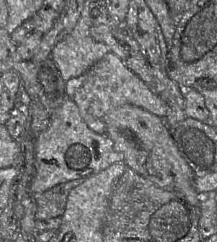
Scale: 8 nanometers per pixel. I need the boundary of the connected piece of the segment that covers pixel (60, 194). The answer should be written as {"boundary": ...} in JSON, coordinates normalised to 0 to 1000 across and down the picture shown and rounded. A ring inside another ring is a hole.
{"boundary":[[[387,736],[341,740],[267,760],[198,798],[152,802],[166,835],[166,909],[286,897],[300,872],[313,802],[382,748]]]}

